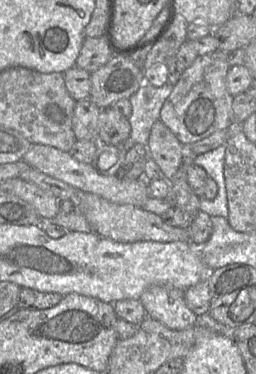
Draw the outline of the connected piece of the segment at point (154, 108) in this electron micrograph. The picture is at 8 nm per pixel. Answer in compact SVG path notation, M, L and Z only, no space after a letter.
M144 82L138 90L129 97L132 112L128 120L131 132L122 144L126 154L131 147L140 143L145 145L146 153L150 152L148 140L153 124L160 119L160 111L164 101L173 89L173 85L165 83L156 87Z

